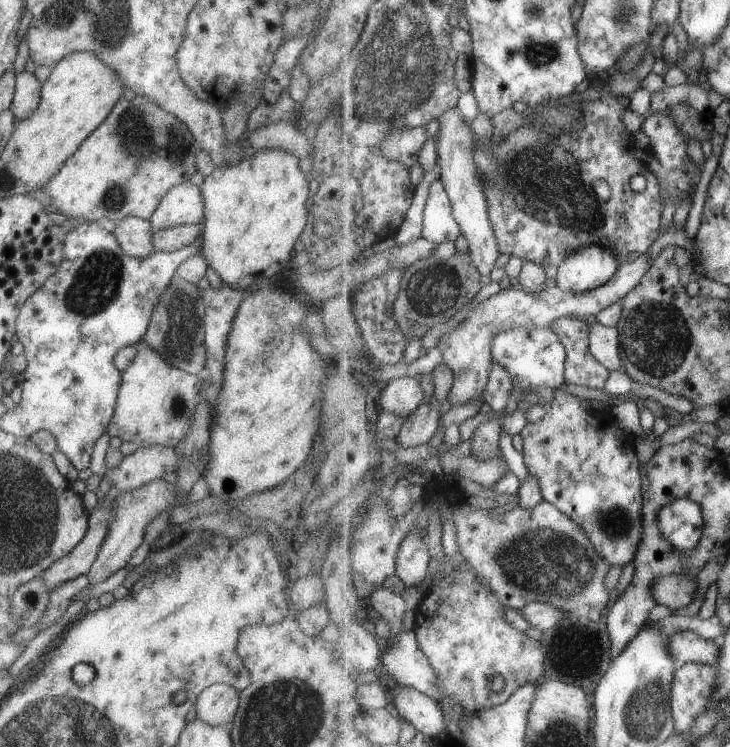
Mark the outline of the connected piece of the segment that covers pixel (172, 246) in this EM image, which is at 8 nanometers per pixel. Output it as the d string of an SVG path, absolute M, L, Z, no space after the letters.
M196 224L175 225L152 233L152 245L155 251L170 253L186 247L200 236L201 227Z

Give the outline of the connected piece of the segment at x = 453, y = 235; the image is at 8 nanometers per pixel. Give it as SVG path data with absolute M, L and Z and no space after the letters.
M442 179L432 182L429 200L424 210L422 236L440 244L457 240L463 234L455 220L452 202Z

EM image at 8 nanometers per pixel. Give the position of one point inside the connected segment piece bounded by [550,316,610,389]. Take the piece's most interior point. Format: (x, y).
(582, 367)

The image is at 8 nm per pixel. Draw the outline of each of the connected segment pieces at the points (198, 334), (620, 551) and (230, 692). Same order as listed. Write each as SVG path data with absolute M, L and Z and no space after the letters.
M175 274L153 307L141 342L145 343L146 347L151 347L171 366L190 375L204 376L206 373L203 372L206 354L202 325L204 303L198 297L198 290L196 285L186 283Z
M558 389L555 390L554 394L555 397L552 405L547 408L544 417L536 423L527 423L520 433L524 442L522 452L524 464L527 466L529 474L538 478L544 500L561 509L561 512L565 513L565 516L568 516L578 525L581 525L583 532L589 537L589 540L593 543L601 558L604 558L609 566L619 566L621 569L625 568L629 562L633 563L636 559L641 539L644 536L644 488L642 487L643 474L639 465L639 458L637 458L638 454L635 445L637 438L619 426L617 418L615 418L611 411L585 410L581 406L581 399L578 397L571 396L571 394Z
M213 683L197 695L194 702L196 717L211 726L227 725L229 731L238 707L238 698L238 691L232 686Z

